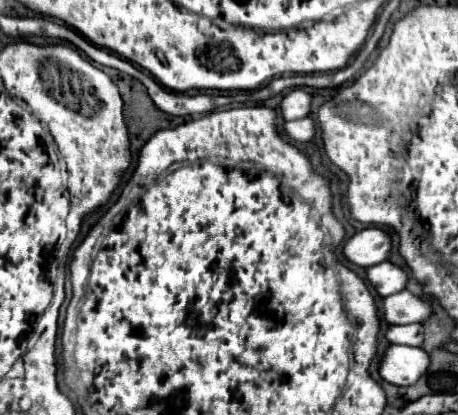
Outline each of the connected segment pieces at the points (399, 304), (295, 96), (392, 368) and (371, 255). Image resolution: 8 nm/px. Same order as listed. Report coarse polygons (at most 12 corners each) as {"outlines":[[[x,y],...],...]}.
{"outlines":[[[408,290],[386,296],[380,310],[388,324],[430,316],[430,300]],[[292,90],[280,100],[284,120],[310,112],[310,94]],[[388,346],[378,374],[414,384],[430,366],[422,348]],[[366,228],[344,242],[356,266],[388,260],[390,236]]]}

